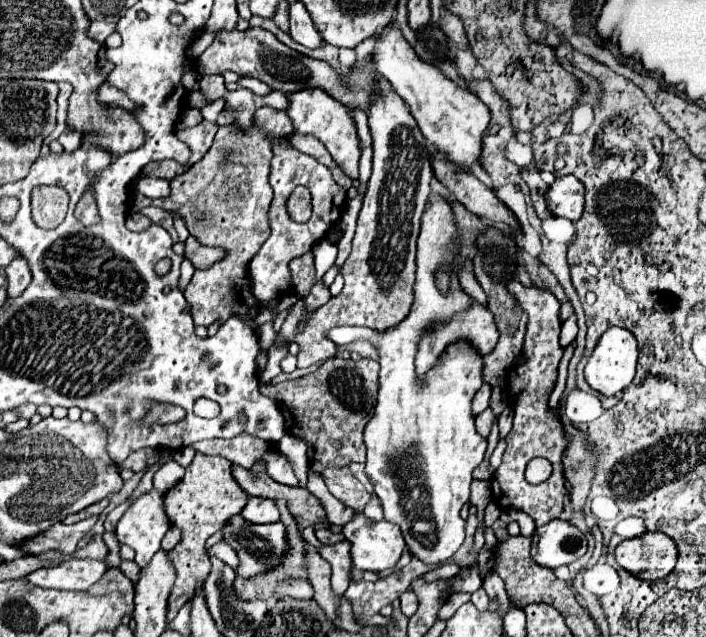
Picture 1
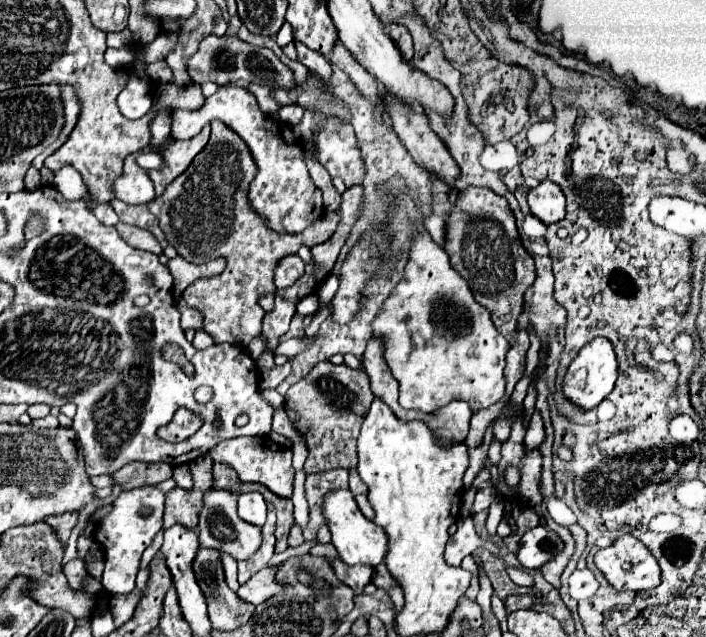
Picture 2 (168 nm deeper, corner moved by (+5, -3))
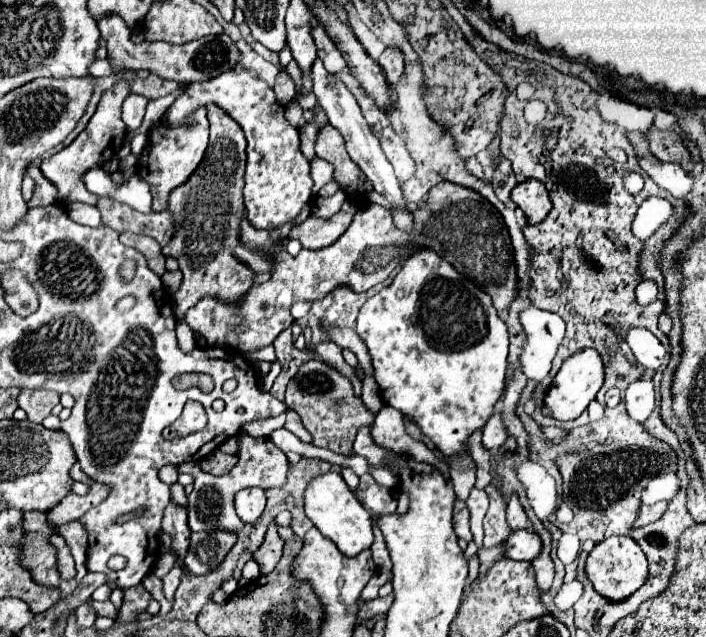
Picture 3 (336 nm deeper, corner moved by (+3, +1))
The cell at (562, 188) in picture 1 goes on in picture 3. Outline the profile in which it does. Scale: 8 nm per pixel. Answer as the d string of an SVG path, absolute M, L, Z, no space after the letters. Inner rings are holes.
M526 179L512 189L512 199L526 213L530 225L538 225L552 209L550 193L546 185L538 179Z

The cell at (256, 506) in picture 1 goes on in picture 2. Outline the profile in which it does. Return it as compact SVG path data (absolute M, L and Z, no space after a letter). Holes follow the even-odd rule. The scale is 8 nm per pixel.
M258 491L242 493L238 497L238 515L246 523L262 527L264 521L266 521L266 503L264 503L264 497Z

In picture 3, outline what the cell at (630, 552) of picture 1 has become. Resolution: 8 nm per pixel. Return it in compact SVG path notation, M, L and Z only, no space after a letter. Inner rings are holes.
M608 537L590 551L586 561L586 573L594 583L594 589L600 591L600 595L604 595L610 601L622 601L630 593L640 589L648 579L648 559L644 557L644 551L632 537Z

